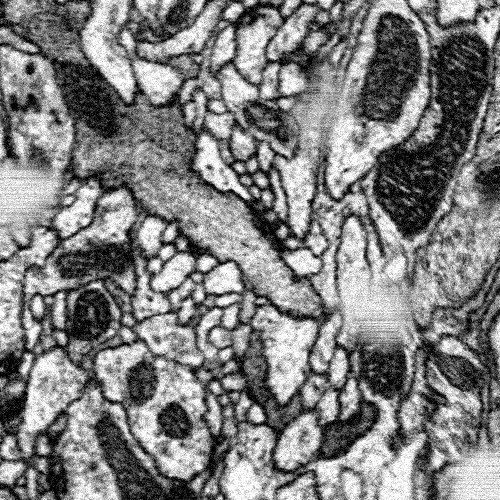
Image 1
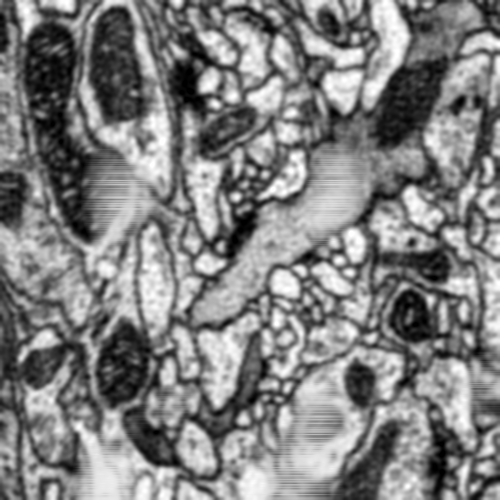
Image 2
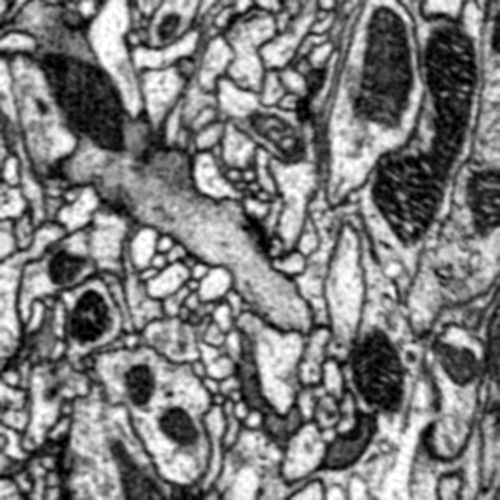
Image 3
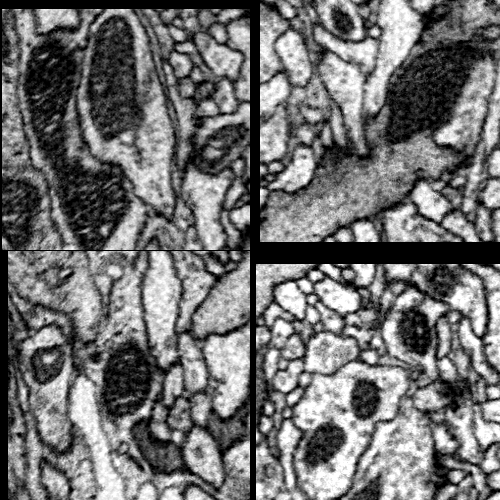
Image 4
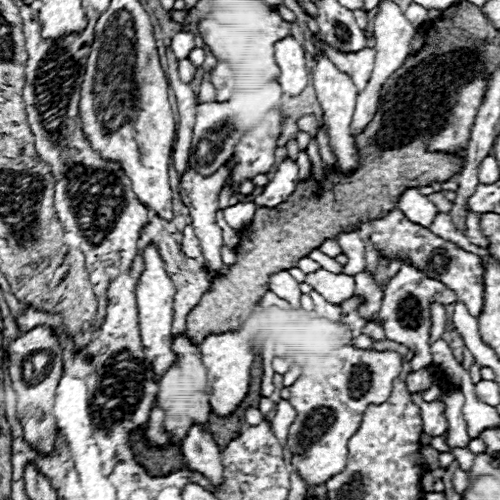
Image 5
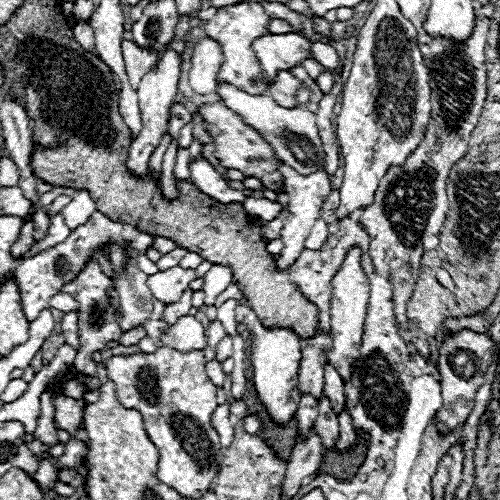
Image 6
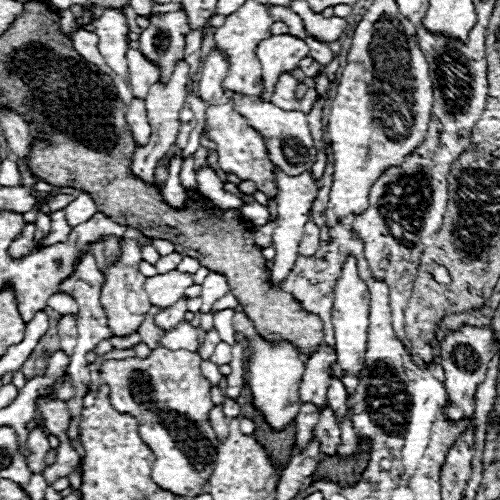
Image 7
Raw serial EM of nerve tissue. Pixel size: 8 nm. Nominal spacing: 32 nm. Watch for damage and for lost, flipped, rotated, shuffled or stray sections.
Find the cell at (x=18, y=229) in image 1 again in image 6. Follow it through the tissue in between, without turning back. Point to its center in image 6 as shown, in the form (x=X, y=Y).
(x=26, y=241)

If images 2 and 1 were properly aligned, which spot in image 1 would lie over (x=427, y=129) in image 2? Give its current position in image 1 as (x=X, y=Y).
(x=66, y=130)

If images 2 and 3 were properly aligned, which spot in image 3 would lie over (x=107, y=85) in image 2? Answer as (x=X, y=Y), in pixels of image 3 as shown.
(x=392, y=85)

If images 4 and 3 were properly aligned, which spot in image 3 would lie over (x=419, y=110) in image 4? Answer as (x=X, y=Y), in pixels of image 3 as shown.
(x=89, y=119)

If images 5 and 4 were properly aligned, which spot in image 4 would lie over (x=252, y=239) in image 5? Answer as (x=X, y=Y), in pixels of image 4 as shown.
(x=265, y=225)

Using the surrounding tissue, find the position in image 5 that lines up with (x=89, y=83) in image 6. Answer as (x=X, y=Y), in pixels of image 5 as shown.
(x=409, y=90)

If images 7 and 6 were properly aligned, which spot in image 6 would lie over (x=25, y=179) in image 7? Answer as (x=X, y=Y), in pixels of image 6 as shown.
(x=23, y=179)

